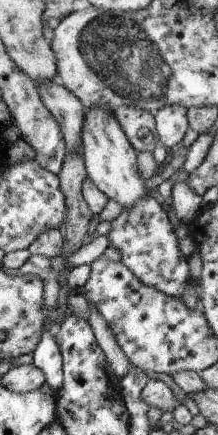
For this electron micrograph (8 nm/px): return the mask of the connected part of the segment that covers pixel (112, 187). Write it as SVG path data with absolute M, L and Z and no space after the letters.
M94 106L85 110L81 152L87 178L94 182L100 192L104 192L109 199L115 200L118 209L134 208L138 200L148 198L145 180L138 170L137 152L110 108Z

